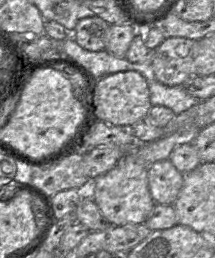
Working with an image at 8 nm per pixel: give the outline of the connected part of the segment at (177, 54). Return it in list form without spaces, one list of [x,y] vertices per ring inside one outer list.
[[[166,37],[155,49],[149,49],[154,50],[152,67],[156,80],[167,86],[177,86],[184,84],[187,80],[194,77],[196,41],[185,37]]]

